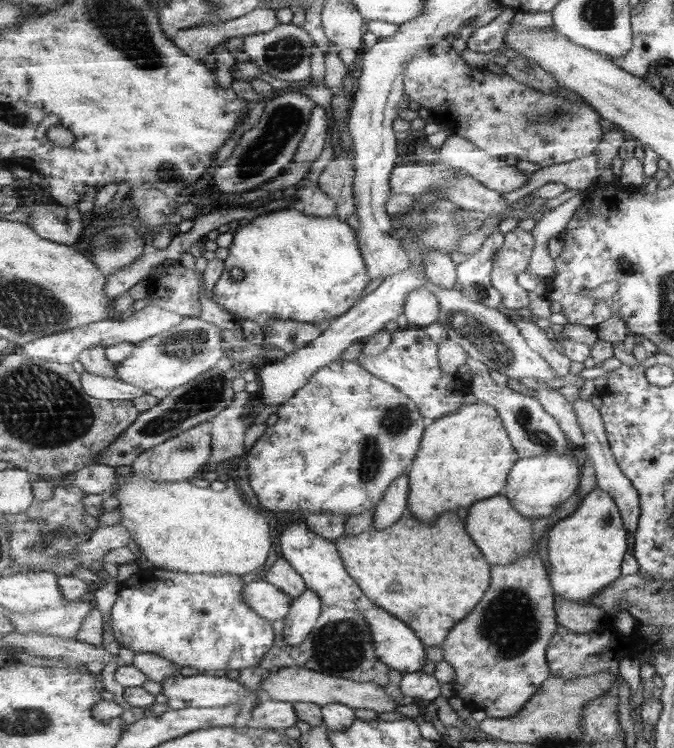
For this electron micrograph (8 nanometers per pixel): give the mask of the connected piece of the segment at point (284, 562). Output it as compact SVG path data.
M282 554L278 555L277 560L267 570L264 579L283 589L283 592L293 597L293 600L297 600L308 589L303 576Z

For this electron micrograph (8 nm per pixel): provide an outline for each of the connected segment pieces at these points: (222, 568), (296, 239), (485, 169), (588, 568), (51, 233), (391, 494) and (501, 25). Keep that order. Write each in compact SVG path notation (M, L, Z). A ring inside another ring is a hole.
M133 470L126 478L117 478L113 491L107 492L120 502L118 509L123 517L121 524L131 532L133 541L140 548L142 558L147 558L157 569L169 569L196 574L231 573L236 575L257 572L267 562L271 548L277 548L269 522L245 502L239 485L229 482L222 491L195 486L191 482L160 484L138 476Z
M297 206L273 209L267 213L258 210L259 215L233 233L232 243L228 246L228 257L223 261L224 268L214 286L219 308L231 314L238 321L250 319L261 329L271 319L296 320L297 322L323 324L327 320L347 314L355 306L363 290L371 280L362 245L359 244L356 229L347 221L333 217L309 216ZM239 267L244 272L240 281L231 280L231 270Z
M457 133L447 137L438 151L438 162L443 162L445 165L458 171L467 171L487 186L487 188L491 188L491 190L497 190L501 193L511 192L521 189L527 183L527 179L529 179L508 159L499 159L497 156L489 154L489 152L482 151L477 144L473 144L471 140L458 136Z
M597 488L587 494L573 516L563 518L548 531L548 571L555 596L588 604L594 595L618 581L622 576L623 558L629 552L627 532L614 497Z
M31 204L31 219L28 224L32 225L39 236L49 240L77 247L81 230L83 230L82 213L79 206L51 204L43 207L43 204Z
M404 472L389 486L385 497L377 503L375 508L373 527L385 529L399 522L403 513L409 508L409 484L410 472Z
M502 7L502 11L491 21L479 27L468 38L467 47L477 52L491 52L505 44L505 36L509 32L509 26L516 16L517 10L511 7Z

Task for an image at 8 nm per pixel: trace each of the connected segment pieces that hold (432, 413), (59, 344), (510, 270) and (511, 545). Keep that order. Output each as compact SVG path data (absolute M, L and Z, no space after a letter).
M410 326L394 332L394 342L387 351L378 356L365 356L363 352L356 360L380 380L394 384L400 392L415 402L423 416L436 421L458 412L459 408L465 406L465 395L471 394L471 382L464 381L460 375L447 375L442 372L438 353L439 344L433 342L425 330Z
M145 306L141 310L129 317L109 318L88 324L86 327L73 328L65 332L57 332L50 336L43 336L38 340L23 346L27 355L41 358L42 360L51 360L52 362L66 363L67 365L79 361L79 356L87 349L95 346L115 346L123 342L129 342L135 345L145 342L145 340L154 339L164 331L171 331L174 326L182 322L181 314L163 310L161 306Z
M514 228L505 235L505 244L494 260L492 283L503 295L503 309L514 312L518 308L531 306L533 294L517 282L517 274L527 272L531 255L535 252L533 232Z
M505 494L471 505L466 516L466 529L492 565L515 563L535 551L534 519L523 516Z

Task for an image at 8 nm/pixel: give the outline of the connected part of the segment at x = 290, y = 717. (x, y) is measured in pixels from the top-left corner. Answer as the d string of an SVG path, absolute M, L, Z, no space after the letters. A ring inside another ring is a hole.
M268 697L255 706L251 716L254 720L252 724L264 725L275 731L293 728L300 720L295 708L293 708L293 702L277 701Z

